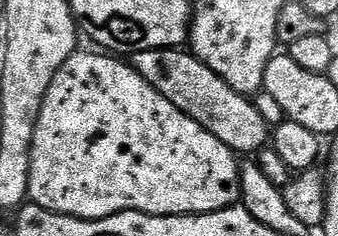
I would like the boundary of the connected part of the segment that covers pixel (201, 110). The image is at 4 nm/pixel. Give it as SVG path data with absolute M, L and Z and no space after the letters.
M180 48L134 52L131 64L149 85L155 87L169 102L179 107L189 118L195 119L233 152L244 155L268 146L271 127L256 104L244 94L234 91L192 52Z

